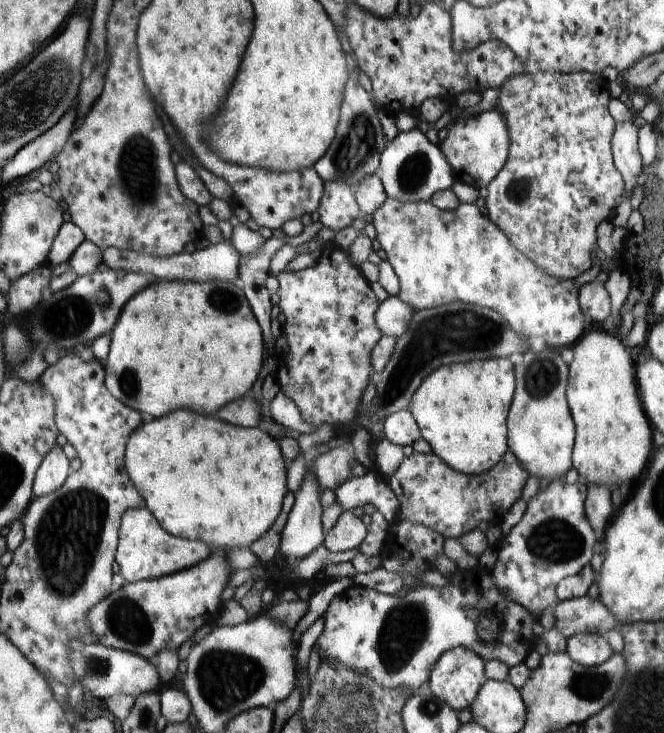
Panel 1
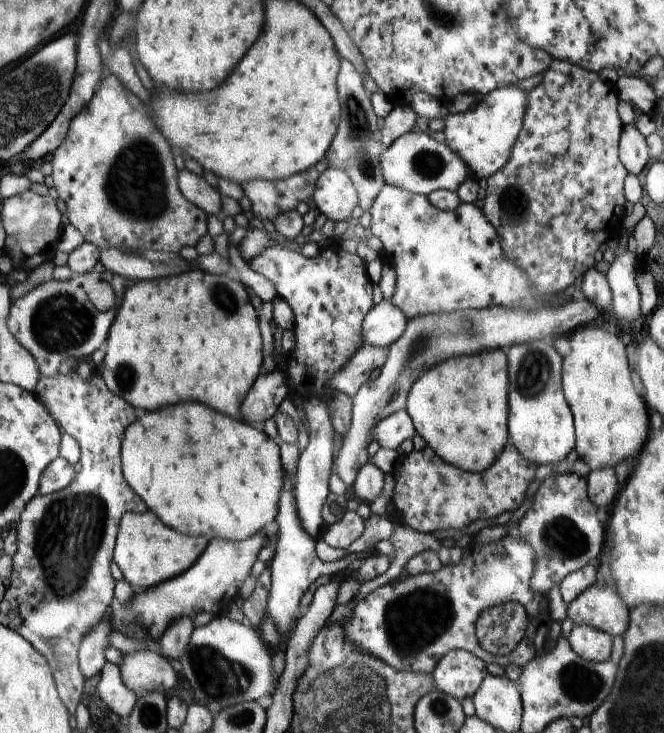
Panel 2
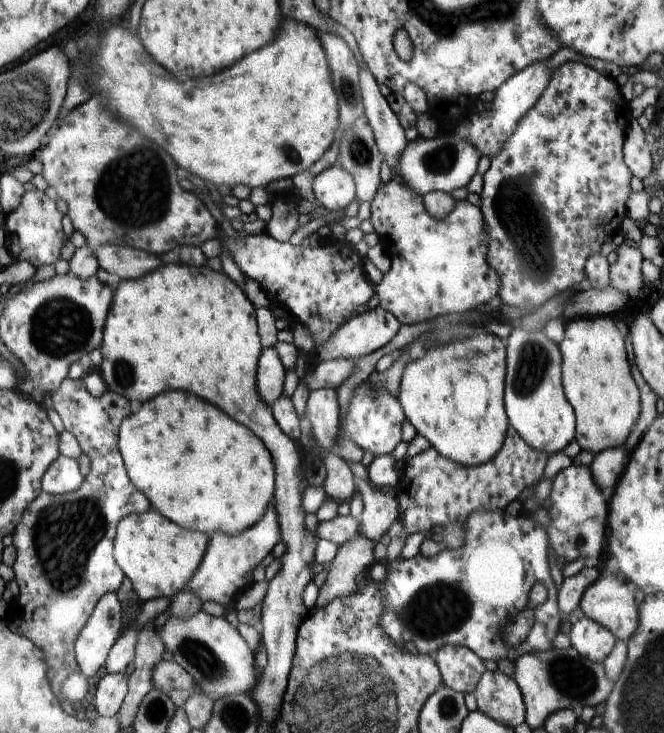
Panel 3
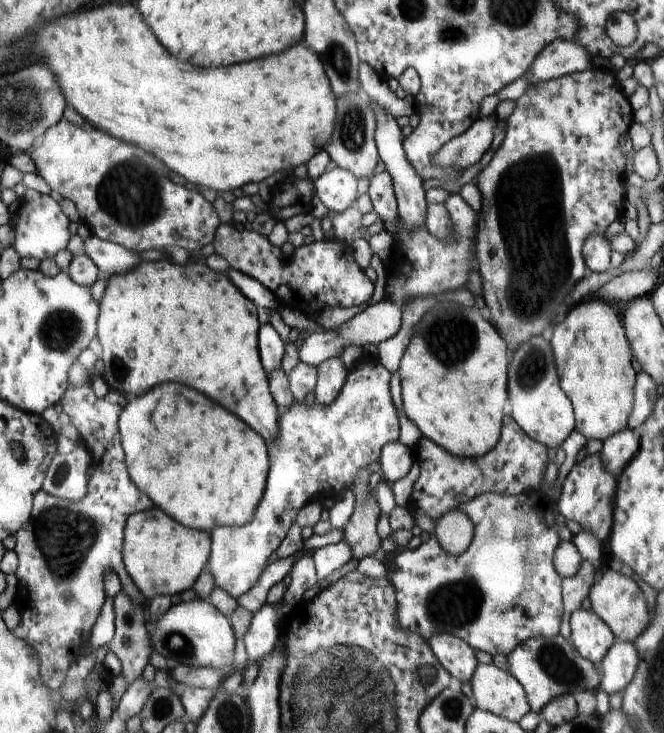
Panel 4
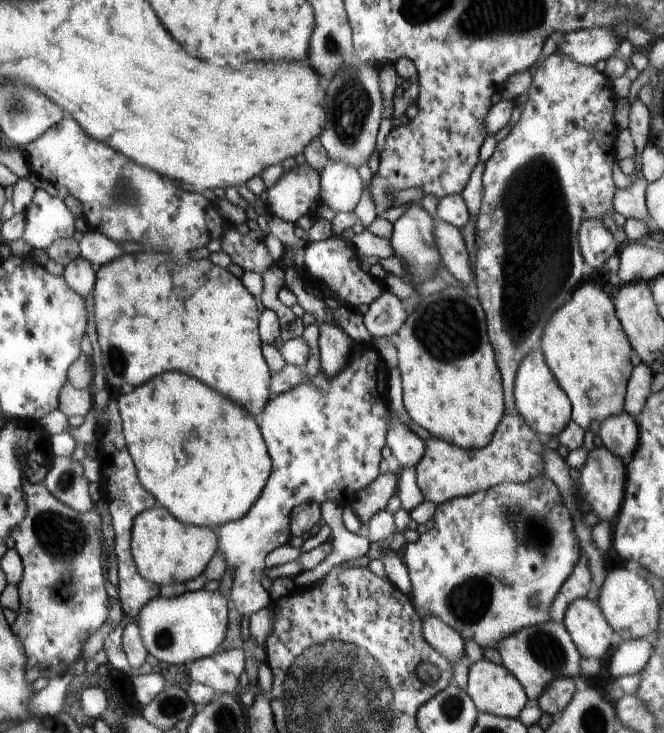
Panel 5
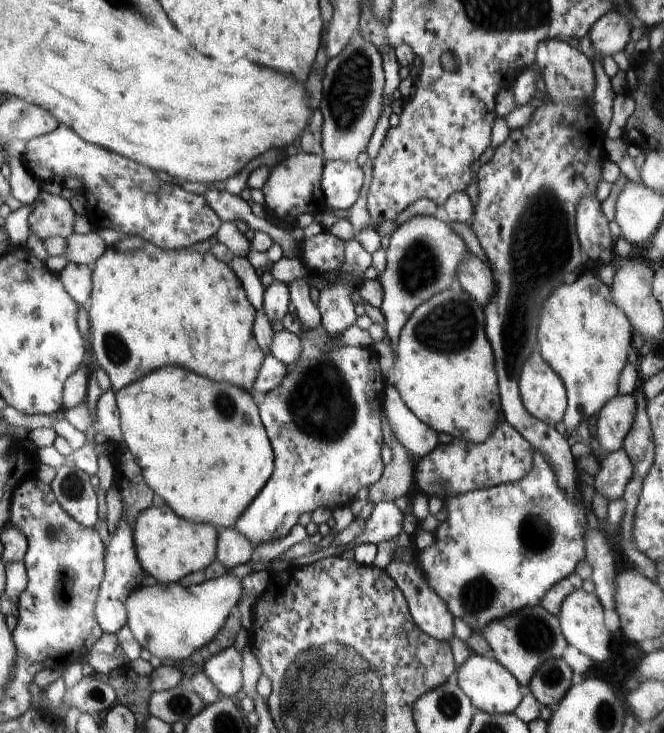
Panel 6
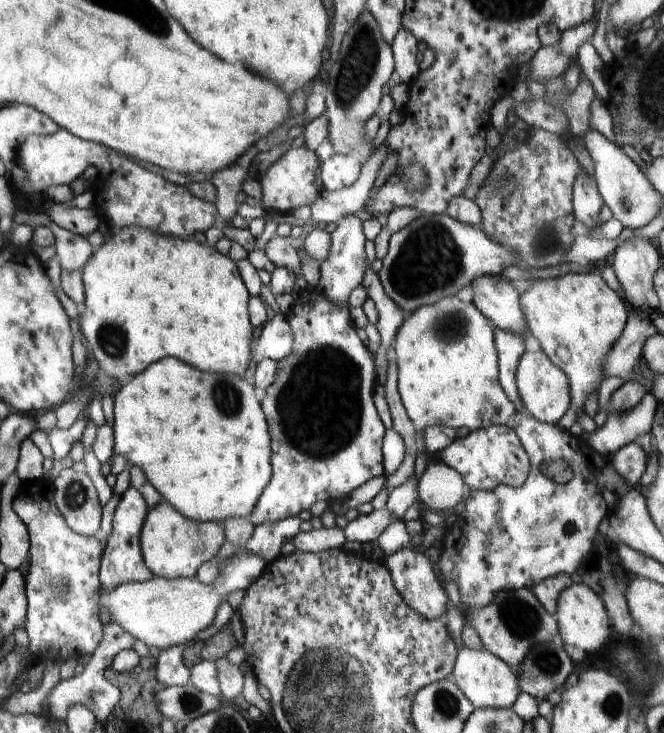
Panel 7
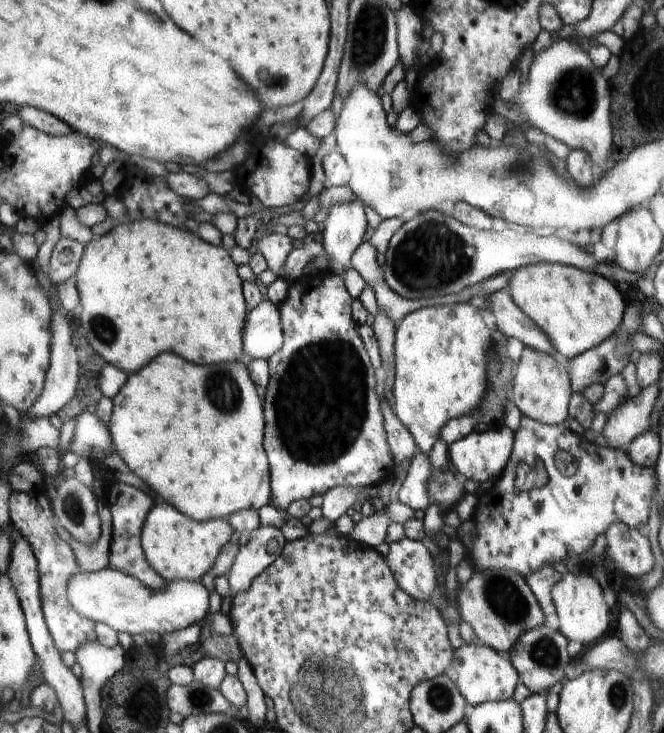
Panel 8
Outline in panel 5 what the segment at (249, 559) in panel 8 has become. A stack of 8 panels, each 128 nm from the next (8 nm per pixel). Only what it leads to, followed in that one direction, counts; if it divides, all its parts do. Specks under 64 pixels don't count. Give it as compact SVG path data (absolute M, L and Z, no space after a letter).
M201 589L197 592L182 592L173 598L159 595L146 602L138 614L137 626L146 651L159 662L170 665L195 663L196 660L215 656L224 643L230 627L231 604L220 590Z

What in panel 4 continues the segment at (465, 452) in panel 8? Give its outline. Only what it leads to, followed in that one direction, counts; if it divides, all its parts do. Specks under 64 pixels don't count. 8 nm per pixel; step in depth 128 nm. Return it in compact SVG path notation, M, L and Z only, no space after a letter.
M508 415L503 419L499 444L483 456L474 458L455 456L423 435L414 446L420 472L412 488L409 509L413 516L420 512L430 516L434 522L446 512L454 511L460 504L470 502L486 492L512 496L528 490L539 490L548 465L547 447L533 440L520 428L518 422Z

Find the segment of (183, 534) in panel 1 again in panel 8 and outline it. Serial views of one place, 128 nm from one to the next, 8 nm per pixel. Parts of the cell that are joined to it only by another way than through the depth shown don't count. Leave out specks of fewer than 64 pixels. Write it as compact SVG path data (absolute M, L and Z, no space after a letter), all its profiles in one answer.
M164 354L156 360L151 360L152 364L148 363L148 368L144 368L144 372L135 372L129 374L126 384L122 390L113 398L113 411L109 424L109 432L113 440L113 448L120 455L120 458L126 462L130 470L140 476L149 488L162 501L170 503L172 506L179 509L180 512L187 514L197 521L207 521L210 519L226 519L232 513L254 509L260 510L262 507L273 503L271 497L271 476L269 470L269 462L267 461L266 452L262 448L262 438L264 438L264 410L262 410L262 400L256 394L256 386L248 376L246 367L242 363L229 362L212 364L212 366L196 366L190 364L186 360L182 360L180 356L174 354Z

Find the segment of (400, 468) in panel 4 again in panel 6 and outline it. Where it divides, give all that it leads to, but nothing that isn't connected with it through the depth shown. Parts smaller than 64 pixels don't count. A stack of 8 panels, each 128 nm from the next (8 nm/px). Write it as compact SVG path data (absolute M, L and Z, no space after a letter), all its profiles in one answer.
M395 386L385 387L384 416L387 416L395 439L405 447L412 460L430 454L439 444L439 433L429 429L408 410Z

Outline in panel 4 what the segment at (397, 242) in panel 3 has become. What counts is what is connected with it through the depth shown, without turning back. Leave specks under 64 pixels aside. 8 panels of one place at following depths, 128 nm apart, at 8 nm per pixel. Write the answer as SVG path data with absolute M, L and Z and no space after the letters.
M453 193L446 198L444 208L449 212L454 232L458 236L456 244L444 244L444 240L432 236L425 223L420 224L420 228L404 228L400 224L400 219L396 222L398 240L402 240L402 244L395 244L395 251L401 249L407 258L402 260L400 266L392 264L387 266L384 297L398 304L400 308L404 306L404 302L408 302L408 298L420 298L420 296L430 296L430 294L443 295L444 292L465 288L470 270L476 269L476 232L478 232L479 222L476 220L476 212L464 202L459 194Z

